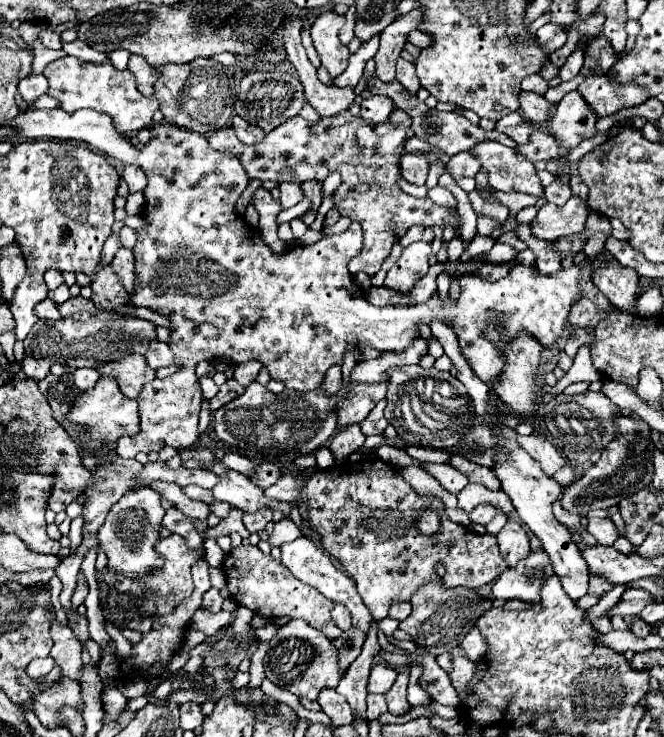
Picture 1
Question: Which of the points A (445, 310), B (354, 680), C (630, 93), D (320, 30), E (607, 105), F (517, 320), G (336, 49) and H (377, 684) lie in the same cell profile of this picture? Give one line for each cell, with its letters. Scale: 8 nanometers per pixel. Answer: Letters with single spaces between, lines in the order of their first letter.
A F
B
C E
D G
H

